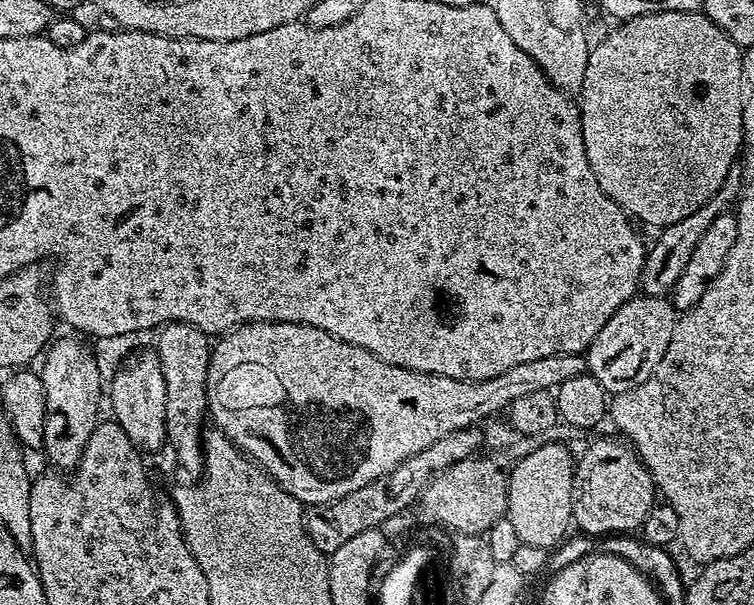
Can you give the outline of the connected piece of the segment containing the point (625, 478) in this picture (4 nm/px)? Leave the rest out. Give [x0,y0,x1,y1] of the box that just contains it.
[572,439,658,538]

